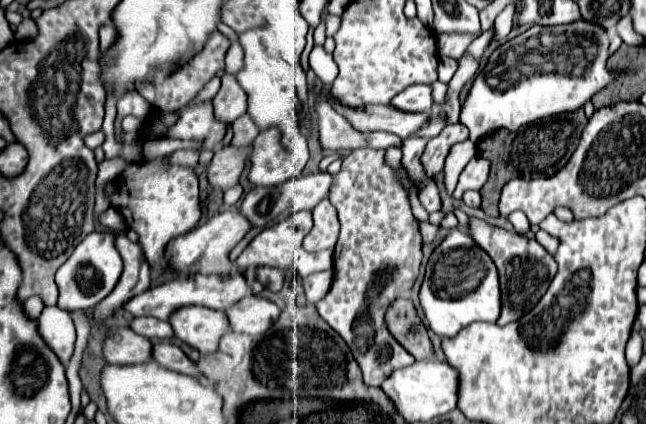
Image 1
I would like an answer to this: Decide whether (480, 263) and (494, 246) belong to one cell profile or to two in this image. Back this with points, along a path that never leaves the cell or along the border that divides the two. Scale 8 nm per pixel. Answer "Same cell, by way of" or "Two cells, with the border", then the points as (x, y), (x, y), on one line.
Two cells, with the border (469, 232), (475, 244), (478, 244), (490, 255), (491, 260), (494, 260), (498, 268), (502, 290), (502, 310), (497, 323)

